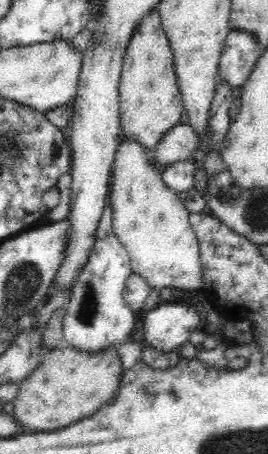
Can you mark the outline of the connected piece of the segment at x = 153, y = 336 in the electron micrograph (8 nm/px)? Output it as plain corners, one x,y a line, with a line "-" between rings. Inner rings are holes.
160,303
147,311
142,343
156,351
174,351
198,330
200,317
194,305

